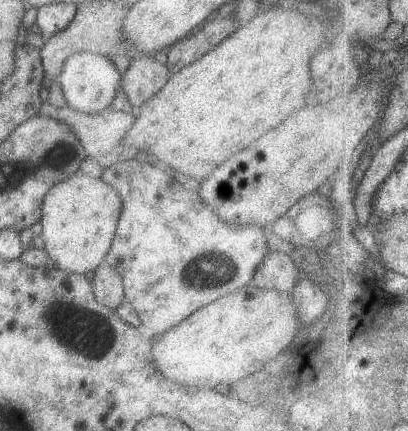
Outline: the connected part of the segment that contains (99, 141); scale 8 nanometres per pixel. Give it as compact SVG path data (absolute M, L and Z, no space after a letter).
M44 97L37 115L61 122L66 128L69 128L70 132L73 132L87 157L93 158L99 166L109 166L109 164L117 162L117 156L120 156L121 151L124 149L122 139L133 125L135 114L136 111L125 113L117 111L111 106L99 113L81 113L70 108L67 104L56 107Z

